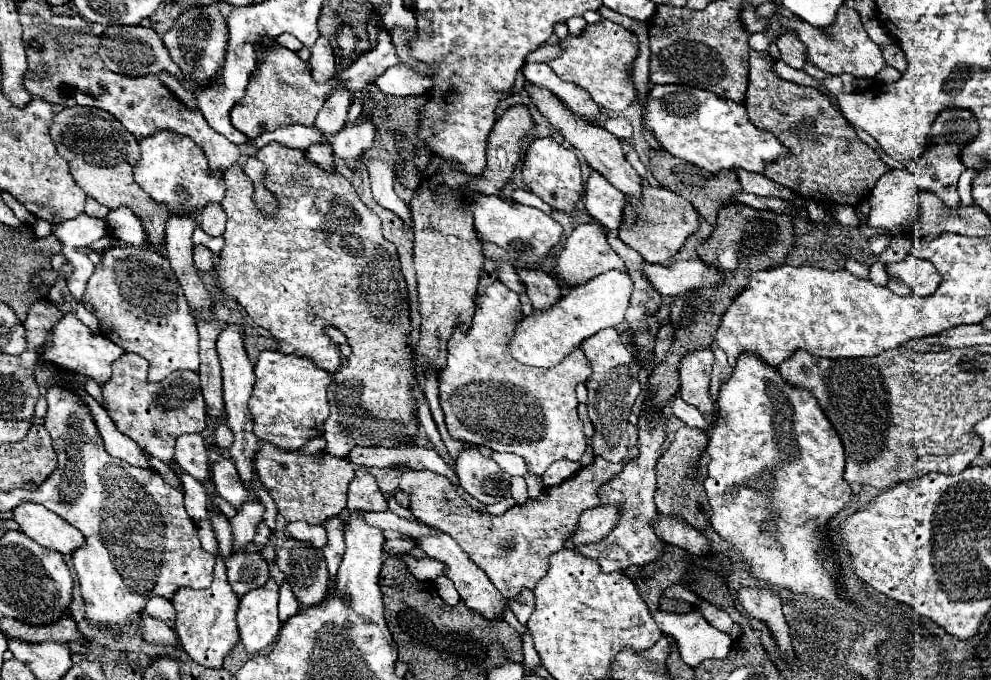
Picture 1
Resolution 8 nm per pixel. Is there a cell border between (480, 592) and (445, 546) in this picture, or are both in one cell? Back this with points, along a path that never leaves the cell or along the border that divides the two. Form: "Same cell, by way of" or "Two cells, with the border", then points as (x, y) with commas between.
Same cell, by way of (466, 567)

